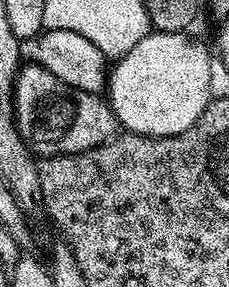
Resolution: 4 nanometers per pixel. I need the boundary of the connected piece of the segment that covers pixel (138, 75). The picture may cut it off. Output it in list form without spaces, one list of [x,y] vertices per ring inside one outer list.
[[[148,32],[129,54],[118,57],[119,64],[109,72],[109,103],[111,111],[115,113],[116,121],[128,128],[128,133],[136,136],[176,136],[206,110],[213,99],[211,93],[211,60],[213,64],[213,52],[206,48],[199,40],[194,40],[187,32]]]

